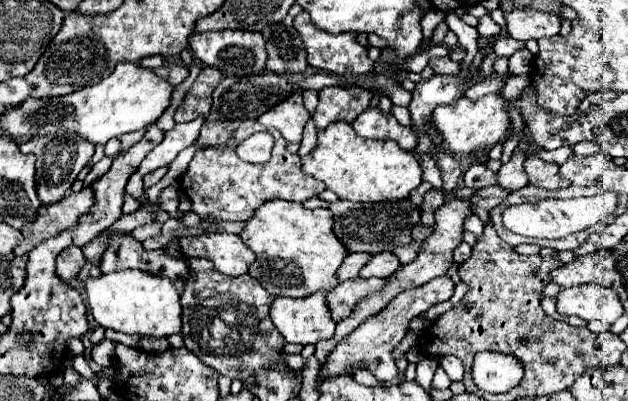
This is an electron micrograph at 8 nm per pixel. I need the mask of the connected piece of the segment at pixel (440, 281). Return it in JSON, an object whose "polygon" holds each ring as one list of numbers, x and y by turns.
{"polygon":[[443,275,443,277,437,277,437,279,429,281,429,283,425,283,423,287,415,287,415,289,411,289,411,291,399,293,399,295,395,297,395,301,391,301,381,315,377,315,377,317,373,317,373,319,367,319,357,331,353,331,345,341,341,341,341,343,337,345,337,349,329,355,329,361,327,361,327,365,323,367,323,371,321,371,319,381,327,379,327,377,333,377,333,375,335,375,335,377,337,377,337,375,343,375,343,371,347,371,347,367,351,367,351,363,357,363,359,359,367,359,367,367,369,367,369,371,371,371,377,379,381,379,381,381,385,381,385,383,391,381,391,379,397,375,397,365,395,365,395,361,393,361,393,357,391,357,391,351,393,351,393,347,405,337,407,327,409,327,409,321,411,321,415,315,425,313,429,307,451,299,453,287,455,287,455,283,451,281,451,277,449,277,449,275]]}

